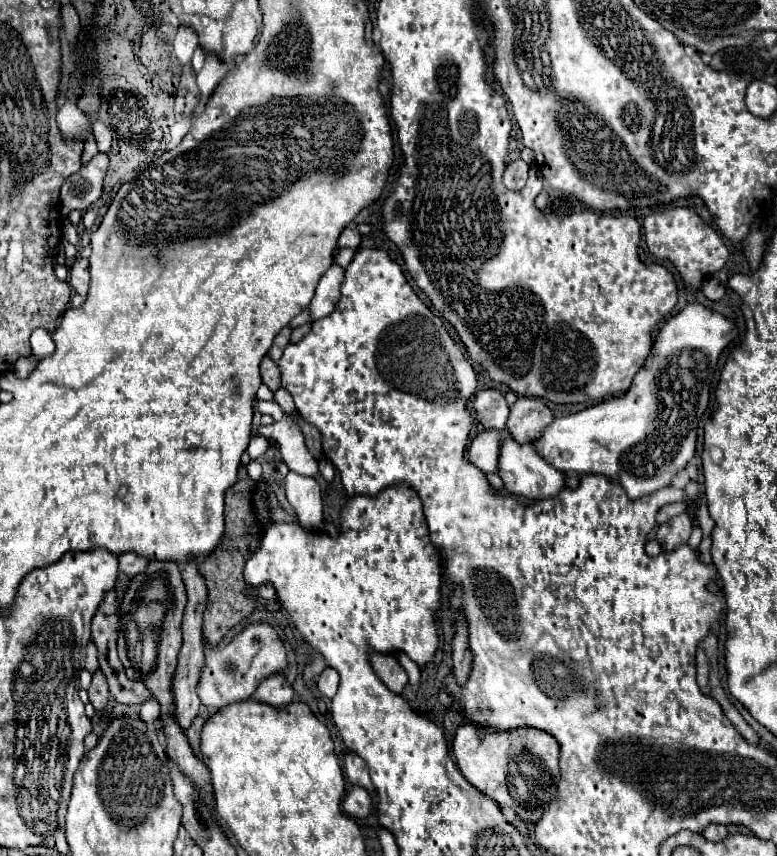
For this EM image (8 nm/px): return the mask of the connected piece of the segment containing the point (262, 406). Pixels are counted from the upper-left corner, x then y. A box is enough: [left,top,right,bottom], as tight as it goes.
[254,399,286,421]

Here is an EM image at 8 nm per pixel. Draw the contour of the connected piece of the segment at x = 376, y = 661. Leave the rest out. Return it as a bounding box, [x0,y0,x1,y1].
[370,651,408,693]

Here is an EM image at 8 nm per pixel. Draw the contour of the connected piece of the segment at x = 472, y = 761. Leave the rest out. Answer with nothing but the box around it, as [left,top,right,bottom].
[452,721,560,825]

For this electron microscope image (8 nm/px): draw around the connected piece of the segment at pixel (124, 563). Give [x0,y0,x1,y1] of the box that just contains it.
[118,553,148,577]

